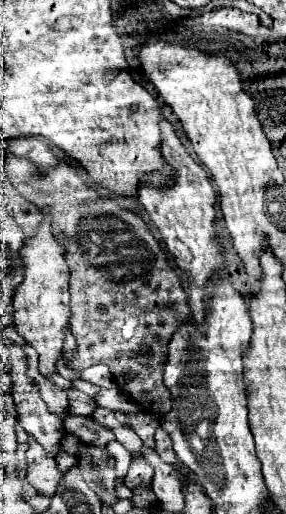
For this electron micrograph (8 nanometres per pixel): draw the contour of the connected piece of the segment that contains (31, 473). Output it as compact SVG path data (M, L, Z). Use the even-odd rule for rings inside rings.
M30 441L30 447L25 453L19 453L16 449L18 463L24 459L28 461L28 481L38 489L38 493L50 497L56 491L60 469L56 465L56 459L50 457L42 445L36 445L36 441Z

